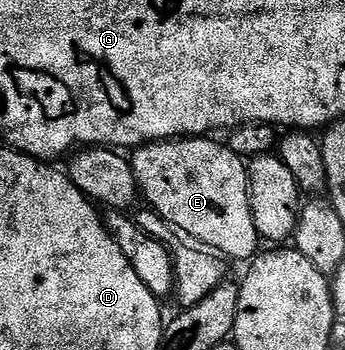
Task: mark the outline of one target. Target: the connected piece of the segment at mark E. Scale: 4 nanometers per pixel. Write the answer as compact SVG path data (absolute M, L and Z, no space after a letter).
M184 137L144 143L134 152L131 168L135 170L142 196L144 193L161 218L192 235L187 236L192 240L200 239L204 248L214 249L232 260L243 259L261 243L251 212L249 167L233 154L230 146L223 144L222 147L213 140L211 137Z

